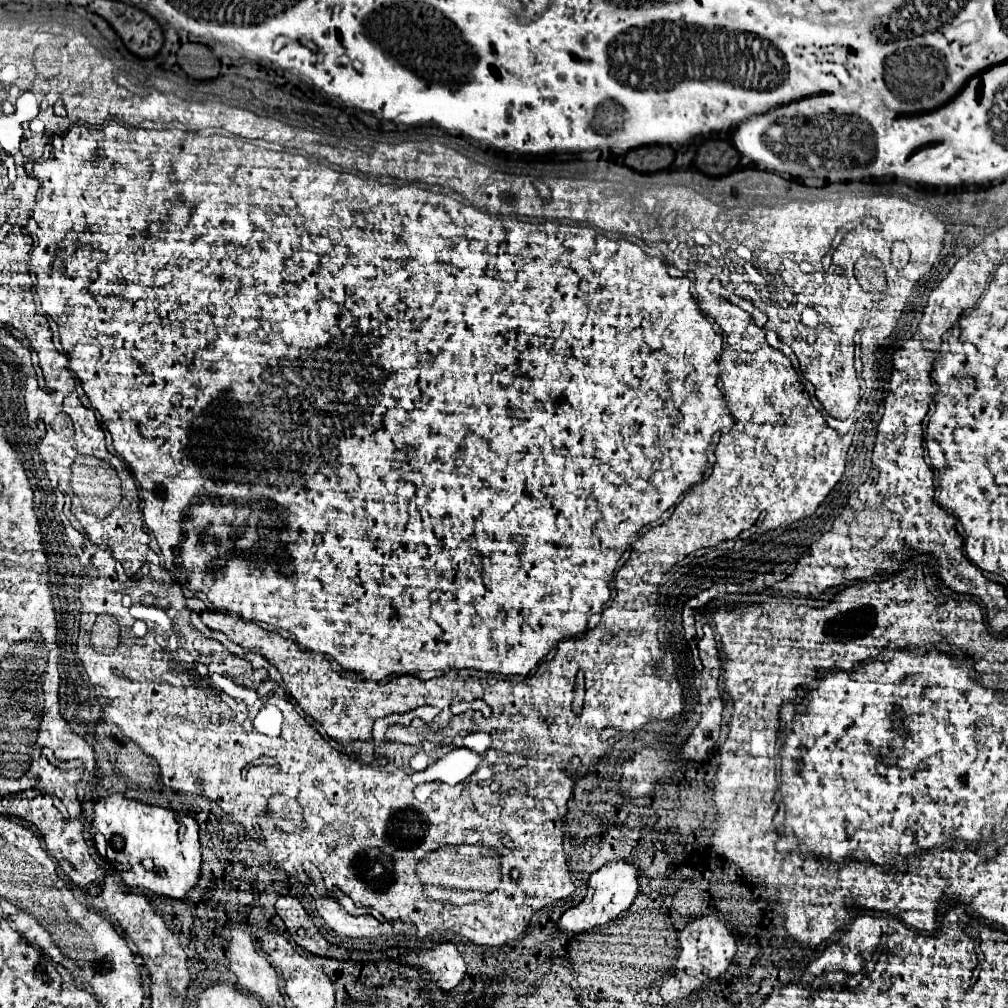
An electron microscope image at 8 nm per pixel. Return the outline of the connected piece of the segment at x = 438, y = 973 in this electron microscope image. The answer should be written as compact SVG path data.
M450 942L440 944L426 952L410 951L412 962L418 960L418 956L420 956L420 966L430 971L428 972L430 980L436 982L442 990L452 990L462 982L466 974L465 961L456 950L456 946Z

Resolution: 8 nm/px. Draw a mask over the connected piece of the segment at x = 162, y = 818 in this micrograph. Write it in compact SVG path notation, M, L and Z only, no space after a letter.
M110 794L94 806L94 830L104 838L122 836L124 848L116 850L108 846L108 860L120 872L126 886L140 886L154 894L168 898L184 898L200 880L202 852L198 842L198 822L184 816L186 832L178 836L178 814L160 806L148 806L138 800L130 800L122 794Z

